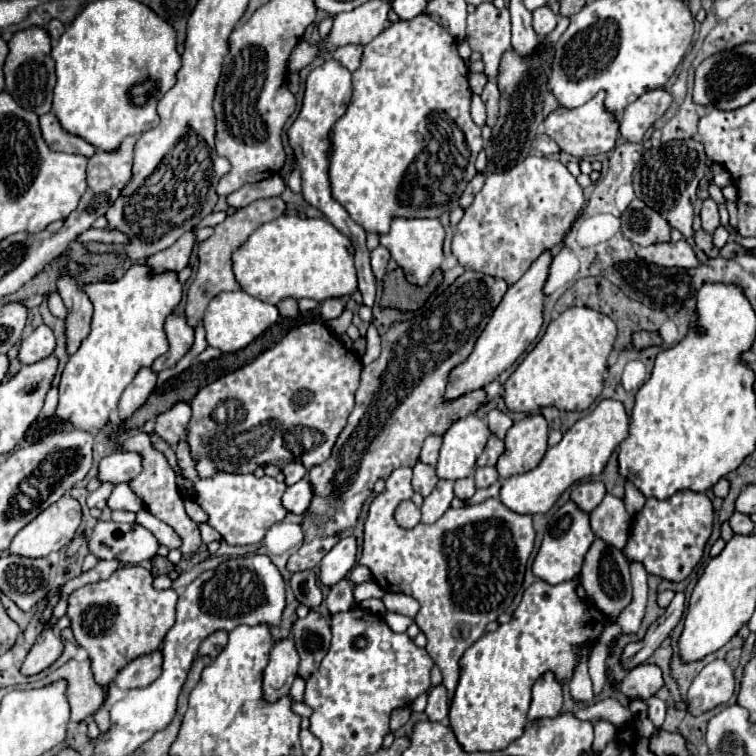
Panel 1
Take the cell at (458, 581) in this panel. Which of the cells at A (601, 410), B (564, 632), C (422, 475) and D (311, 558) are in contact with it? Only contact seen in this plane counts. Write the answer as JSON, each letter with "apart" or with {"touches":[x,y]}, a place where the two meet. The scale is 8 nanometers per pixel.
{"A":{"touches":[512,510]},"B":{"touches":[459,666]},"C":{"touches":[411,480]},"D":{"touches":[397,468]}}

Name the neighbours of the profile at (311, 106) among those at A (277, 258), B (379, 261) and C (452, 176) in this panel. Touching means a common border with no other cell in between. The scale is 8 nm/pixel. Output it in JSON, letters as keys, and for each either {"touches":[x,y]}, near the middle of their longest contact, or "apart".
{"A":{"touches":[351,246]},"B":{"touches":[371,266]},"C":{"touches":[328,177]}}

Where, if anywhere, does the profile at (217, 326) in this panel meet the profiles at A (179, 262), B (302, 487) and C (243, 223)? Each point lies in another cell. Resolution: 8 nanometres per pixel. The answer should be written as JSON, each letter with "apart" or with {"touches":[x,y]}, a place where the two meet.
{"A":"apart","B":"apart","C":{"touches":[213,298]}}

